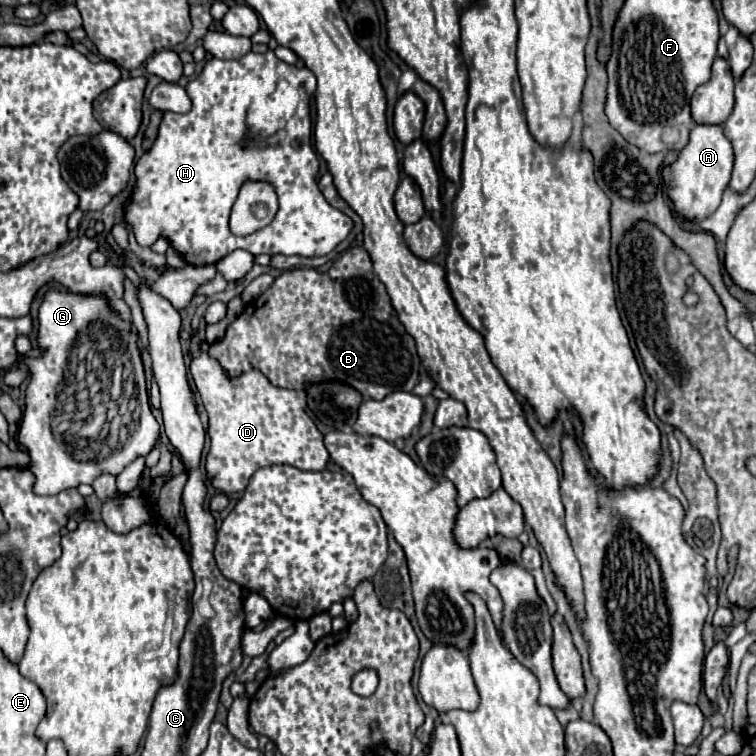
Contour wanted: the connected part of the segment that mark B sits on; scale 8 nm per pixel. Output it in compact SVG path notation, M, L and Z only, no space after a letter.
M364 248L346 250L326 272L318 272L316 268L282 272L258 300L246 304L244 312L228 326L226 336L210 344L208 354L216 358L230 376L256 368L266 374L274 386L294 390L306 388L312 382L342 380L354 386L364 398L374 400L380 400L394 390L412 392L420 380L420 358L414 338L398 320L390 296L374 274L372 260Z

